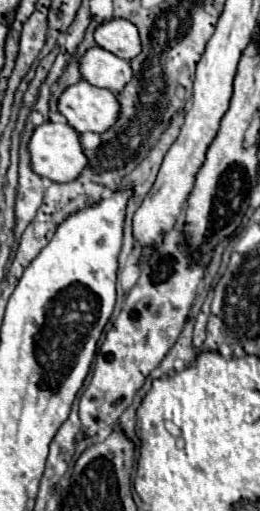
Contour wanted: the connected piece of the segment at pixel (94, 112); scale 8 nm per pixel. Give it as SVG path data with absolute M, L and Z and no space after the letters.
M78 81L60 95L58 111L78 133L104 133L116 121L120 105L112 91Z

